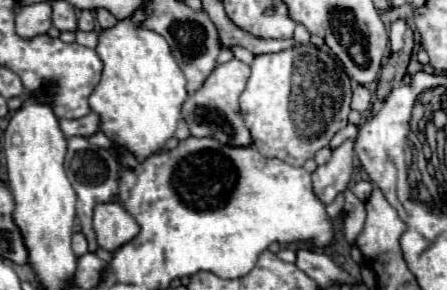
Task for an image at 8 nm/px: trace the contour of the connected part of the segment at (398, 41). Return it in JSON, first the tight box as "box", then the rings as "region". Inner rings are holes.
{"box":[391,19,407,51],"region":[[[397,19],[391,25],[391,51],[399,51],[403,47],[403,33],[407,29],[405,19]]]}

